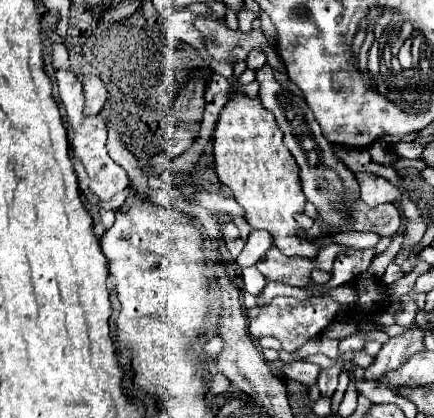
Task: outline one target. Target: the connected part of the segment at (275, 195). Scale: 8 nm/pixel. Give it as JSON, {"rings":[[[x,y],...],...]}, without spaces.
{"rings":[[[240,92],[232,94],[222,108],[214,132],[214,170],[220,184],[228,186],[236,202],[244,210],[244,218],[254,230],[266,230],[284,256],[316,258],[320,246],[312,240],[298,236],[302,230],[296,214],[304,212],[306,196],[302,192],[298,164],[290,150],[284,146],[284,134],[278,128],[274,114],[258,104],[258,98],[248,98]]]}

